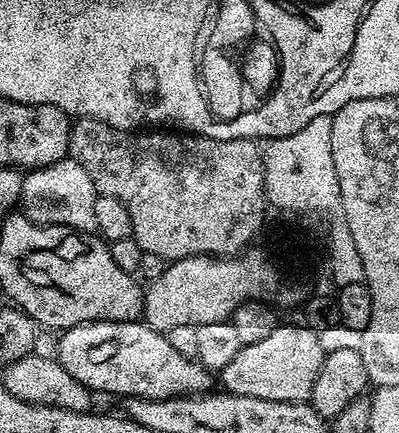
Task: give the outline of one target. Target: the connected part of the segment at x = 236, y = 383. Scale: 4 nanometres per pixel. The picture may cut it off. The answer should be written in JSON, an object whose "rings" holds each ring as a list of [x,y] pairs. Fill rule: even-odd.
{"rings":[[[277,323],[274,334],[262,342],[254,342],[240,347],[234,359],[225,368],[219,369],[218,380],[224,383],[223,391],[234,396],[266,398],[278,402],[304,402],[314,390],[314,378],[326,355],[326,346],[319,335],[303,323]]]}

